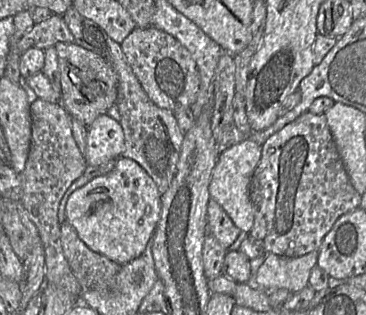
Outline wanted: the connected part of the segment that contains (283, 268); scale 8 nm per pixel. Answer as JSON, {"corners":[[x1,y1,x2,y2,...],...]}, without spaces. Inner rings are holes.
{"corners":[[317,251,299,257,267,253,263,264,248,284,265,291,284,288,291,293,299,292,308,285,311,270,316,266,317,259]]}

